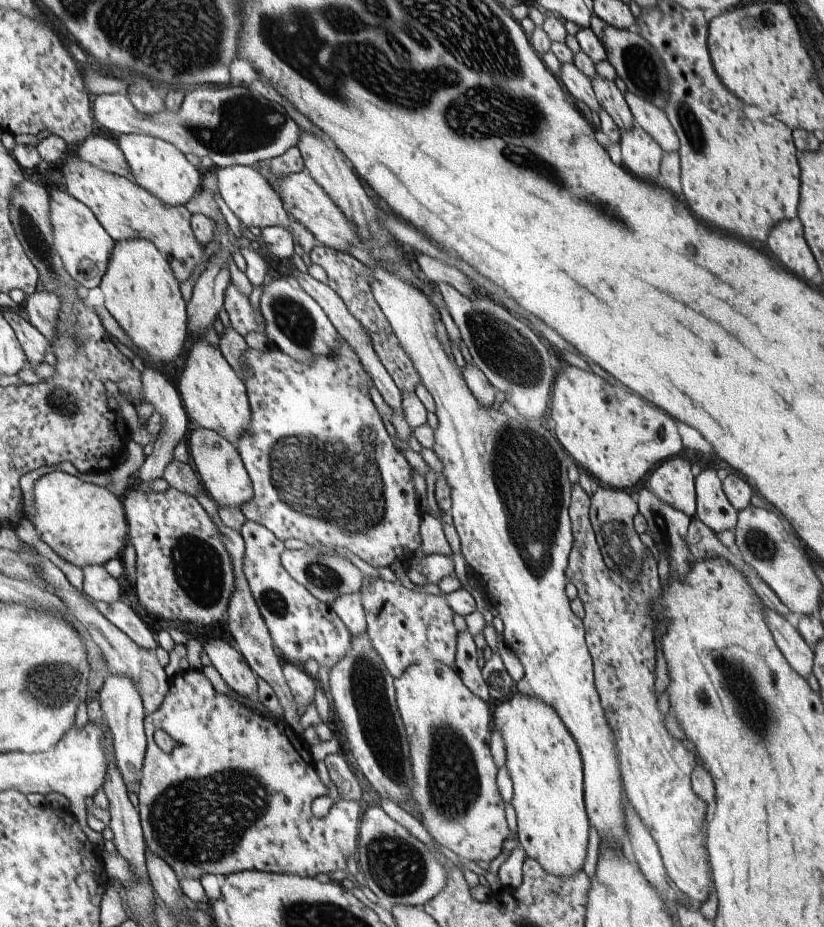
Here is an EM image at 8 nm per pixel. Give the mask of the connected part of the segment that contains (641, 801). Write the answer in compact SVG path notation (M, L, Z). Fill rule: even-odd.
M571 483L569 517L574 542L569 554L565 577L576 586L577 596L584 606L583 625L586 644L593 662L595 687L617 748L621 783L630 804L655 839L667 875L690 900L696 904L702 904L709 896L712 883L710 882L711 866L704 853L705 838L702 834L702 822L706 820L707 804L693 793L691 787L691 773L696 768L697 761L694 754L684 748L681 740L670 736L664 727L665 716L656 708L653 600L661 595L662 590L658 578L657 561L652 557L650 550L646 551L643 556L643 562L646 565L645 574L638 576L636 582L624 578L620 573L614 572L609 566L606 566L591 525L590 503L589 494L579 483Z

